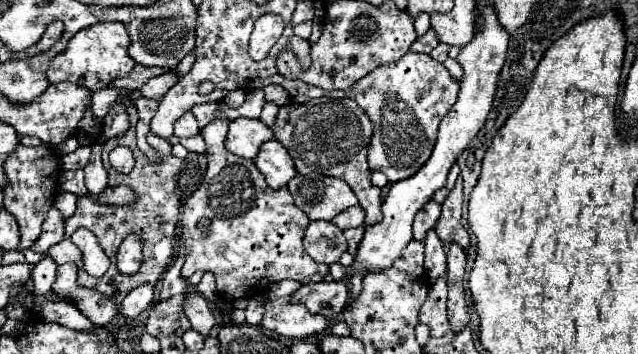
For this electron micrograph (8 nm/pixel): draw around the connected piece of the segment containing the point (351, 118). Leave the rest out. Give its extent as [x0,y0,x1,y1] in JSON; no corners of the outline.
[271,97,381,225]

